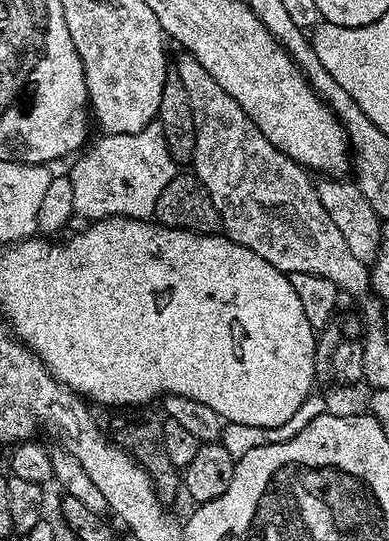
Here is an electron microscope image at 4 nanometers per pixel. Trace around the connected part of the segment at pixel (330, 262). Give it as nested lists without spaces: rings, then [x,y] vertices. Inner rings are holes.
[[[183,53],[173,63],[173,71],[179,76],[188,93],[188,103],[192,110],[193,125],[196,127],[196,149],[193,158],[193,173],[201,181],[203,188],[213,197],[213,205],[217,205],[217,213],[223,218],[223,231],[234,241],[253,249],[269,265],[278,271],[290,273],[313,273],[317,277],[329,277],[340,292],[351,295],[368,294],[371,291],[371,273],[368,264],[357,261],[353,253],[349,253],[349,245],[345,245],[345,237],[337,230],[337,225],[329,221],[329,213],[325,213],[325,205],[321,205],[321,197],[317,197],[312,176],[304,168],[295,163],[285,153],[278,151],[274,145],[253,125],[251,118],[209,77],[209,73],[197,61],[197,57]]]

